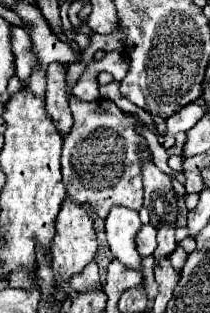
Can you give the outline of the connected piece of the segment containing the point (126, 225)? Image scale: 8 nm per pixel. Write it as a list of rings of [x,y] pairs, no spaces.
[[[115,207],[105,219],[105,227],[107,227],[107,243],[109,243],[111,253],[127,269],[133,269],[143,275],[143,267],[141,267],[143,259],[137,253],[137,245],[135,245],[135,237],[141,229],[139,213],[131,209]]]

